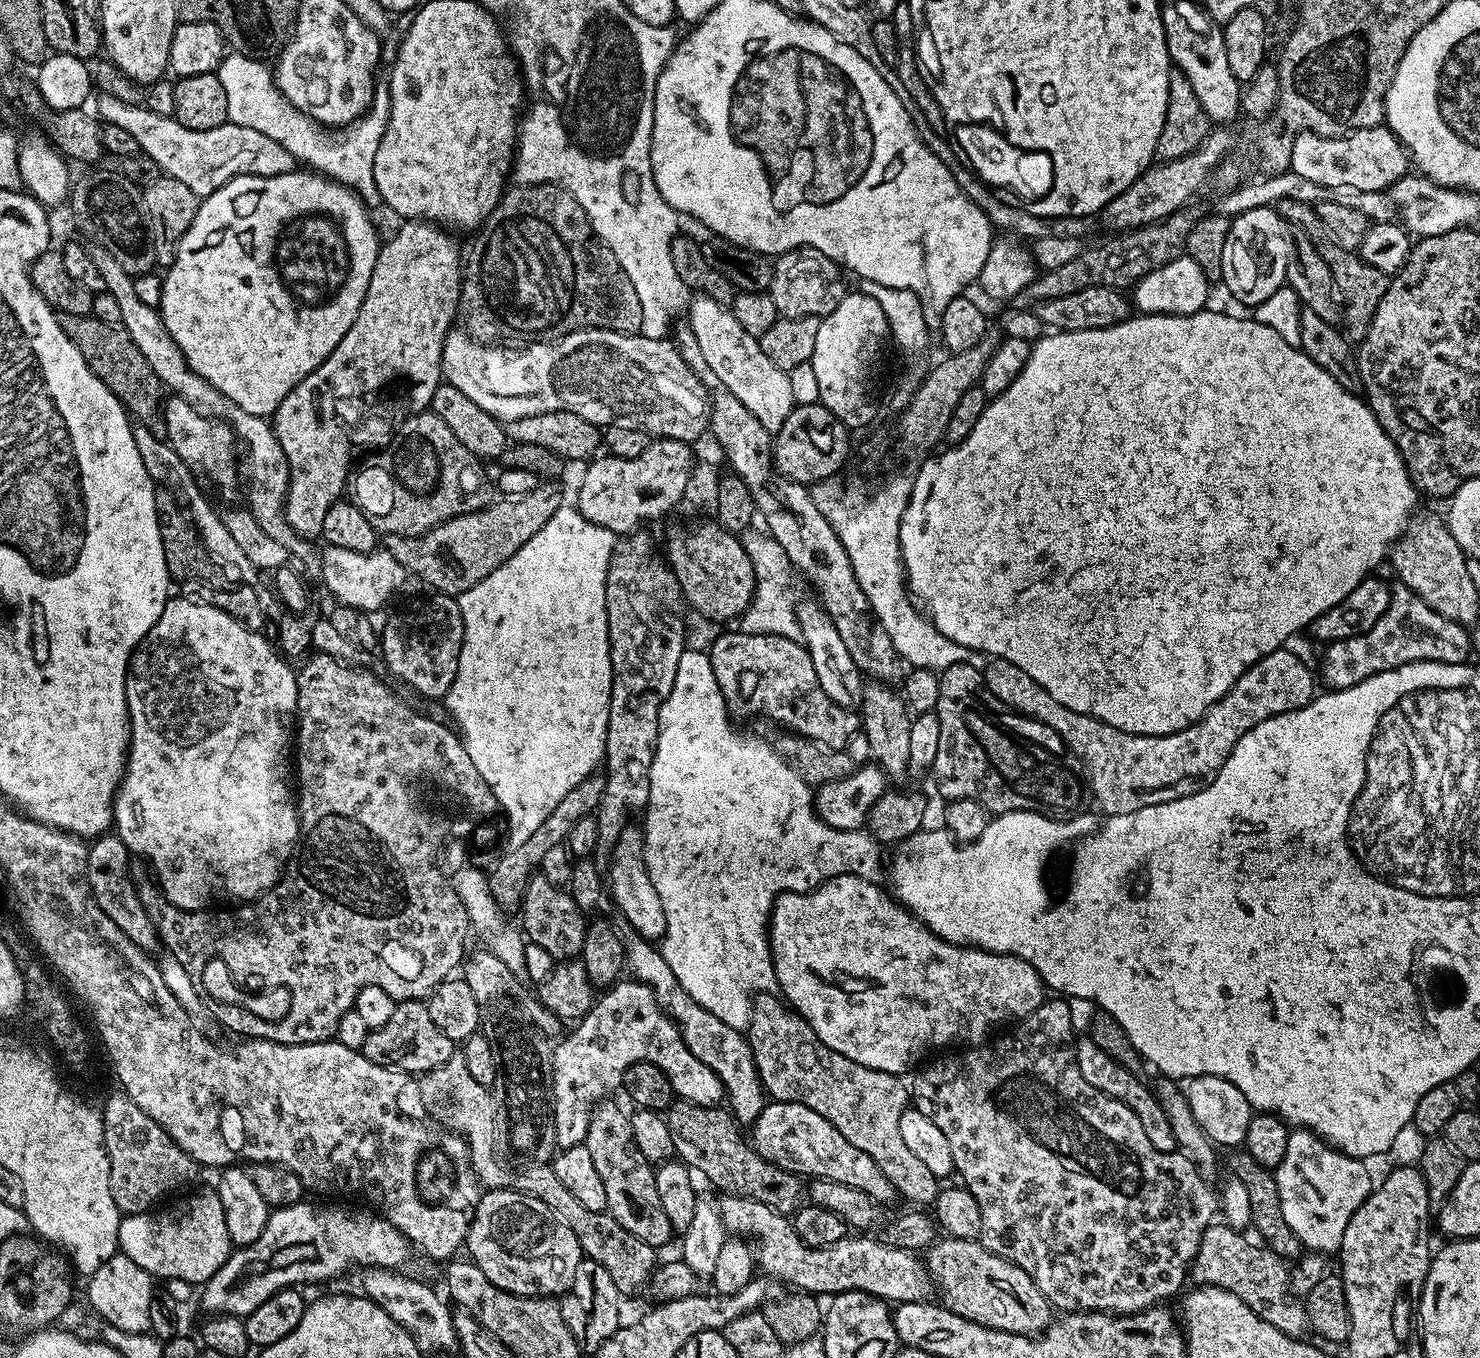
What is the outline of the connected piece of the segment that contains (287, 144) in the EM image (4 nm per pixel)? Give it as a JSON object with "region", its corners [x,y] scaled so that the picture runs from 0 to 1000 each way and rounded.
{"region":[[[155,38],[145,52],[153,66],[154,91],[169,93],[180,102],[185,102],[188,108],[196,110],[197,115],[207,120],[210,124],[232,135],[238,139],[247,151],[257,149],[255,137],[253,134],[253,113],[255,113],[255,105],[258,105],[263,90],[264,71],[261,58],[254,61],[254,70],[251,71],[251,79],[243,88],[232,95],[230,103],[221,103],[217,92],[203,82],[186,66],[185,53],[179,45],[165,41],[163,38]]]}

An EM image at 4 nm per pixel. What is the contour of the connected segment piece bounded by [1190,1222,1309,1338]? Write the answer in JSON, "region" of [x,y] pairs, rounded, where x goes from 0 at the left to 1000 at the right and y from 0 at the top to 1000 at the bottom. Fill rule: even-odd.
{"region":[[[817,901],[812,909],[809,923],[805,927],[805,942],[808,942],[809,946],[820,946],[821,948],[835,953],[836,956],[839,956],[839,959],[842,959],[842,962],[845,962],[845,965],[847,965],[847,968],[850,968],[850,971],[858,973],[858,976],[866,979],[866,982],[880,985],[884,980],[884,968],[881,967],[880,959],[872,951],[871,932],[862,925],[859,919],[848,919],[838,910],[840,909],[830,901]]]}

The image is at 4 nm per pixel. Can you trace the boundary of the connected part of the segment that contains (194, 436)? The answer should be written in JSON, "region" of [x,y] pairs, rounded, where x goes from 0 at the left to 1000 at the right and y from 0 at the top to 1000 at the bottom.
{"region":[[[116,293],[111,298],[111,310],[114,317],[112,324],[117,331],[132,349],[139,351],[143,356],[147,356],[151,362],[160,362],[161,333],[157,331],[158,319],[153,312],[143,306],[137,306],[128,296]]]}

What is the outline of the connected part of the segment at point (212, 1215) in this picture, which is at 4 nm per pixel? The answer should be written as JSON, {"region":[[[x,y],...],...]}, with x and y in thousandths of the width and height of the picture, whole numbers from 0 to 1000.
{"region":[[[145,876],[132,878],[117,890],[110,890],[84,895],[80,903],[80,921],[103,941],[109,940],[111,944],[123,942],[137,947],[158,921],[147,879]]]}

